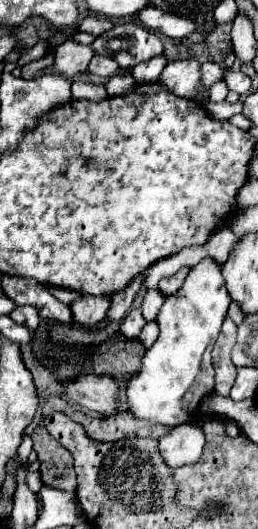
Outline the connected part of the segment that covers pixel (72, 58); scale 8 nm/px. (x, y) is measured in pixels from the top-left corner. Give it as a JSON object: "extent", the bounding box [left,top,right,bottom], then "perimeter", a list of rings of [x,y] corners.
{"extent":[55,38,95,78],"perimeter":[[[69,38],[55,50],[55,72],[63,74],[67,78],[73,78],[75,74],[81,74],[87,70],[91,58],[95,56],[95,50],[91,46],[79,44],[77,40]]]}

